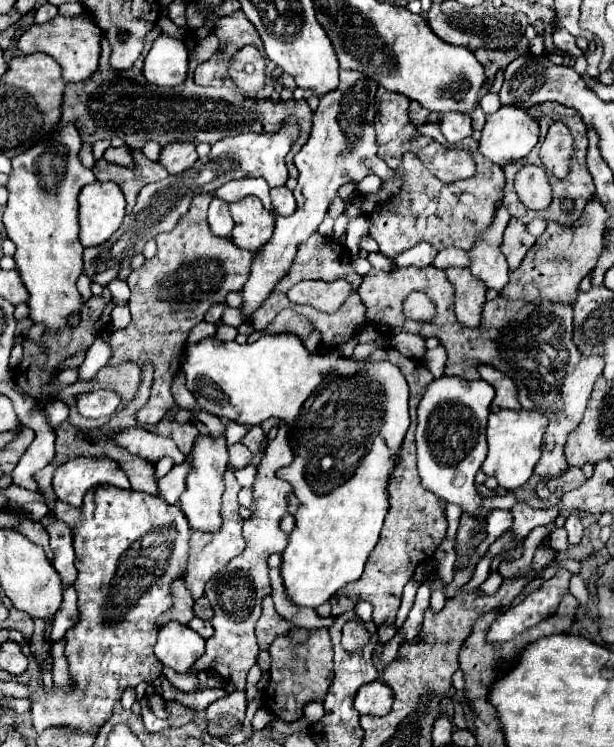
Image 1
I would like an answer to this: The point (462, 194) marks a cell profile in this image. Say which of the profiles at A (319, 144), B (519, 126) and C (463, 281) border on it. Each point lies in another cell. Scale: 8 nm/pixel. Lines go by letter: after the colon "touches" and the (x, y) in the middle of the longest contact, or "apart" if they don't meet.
A: touches (390, 178)
B: touches (488, 159)
C: apart

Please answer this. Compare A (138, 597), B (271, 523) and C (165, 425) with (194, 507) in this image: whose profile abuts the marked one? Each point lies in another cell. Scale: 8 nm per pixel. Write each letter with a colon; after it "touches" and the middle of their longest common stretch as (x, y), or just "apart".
A: touches (185, 516)
B: apart
C: touches (191, 445)

